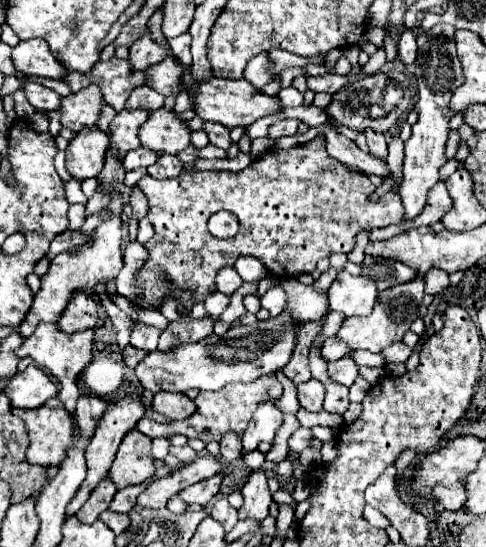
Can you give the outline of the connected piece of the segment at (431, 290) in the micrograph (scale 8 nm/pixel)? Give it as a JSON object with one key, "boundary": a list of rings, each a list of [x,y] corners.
{"boundary":[[[432,268],[424,274],[426,278],[426,294],[440,294],[448,288],[448,272],[442,268]]]}

